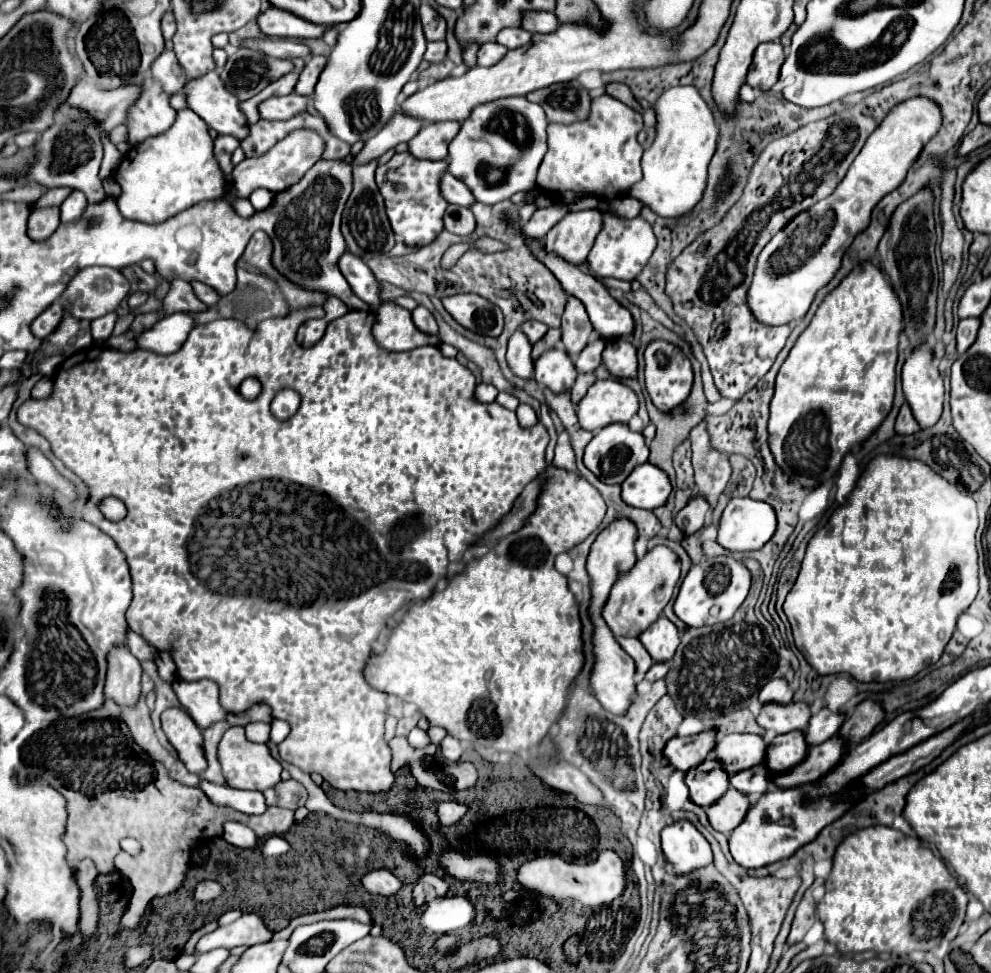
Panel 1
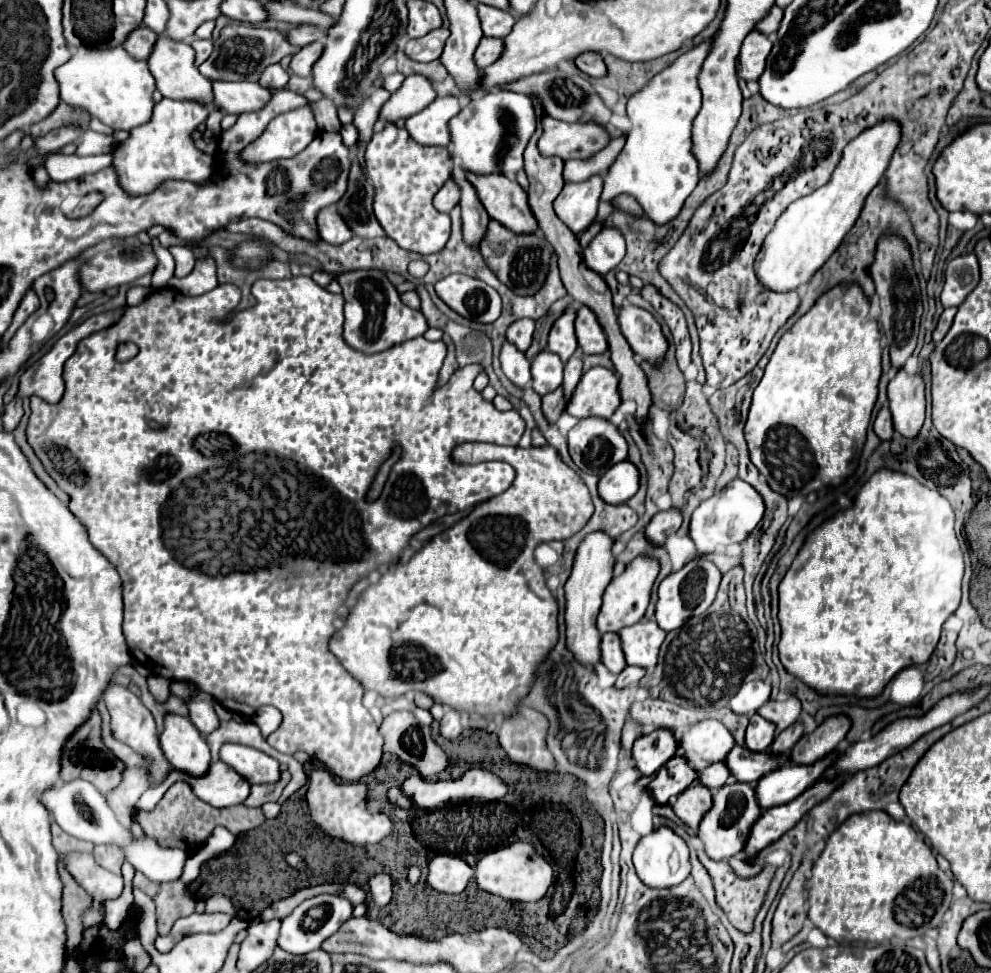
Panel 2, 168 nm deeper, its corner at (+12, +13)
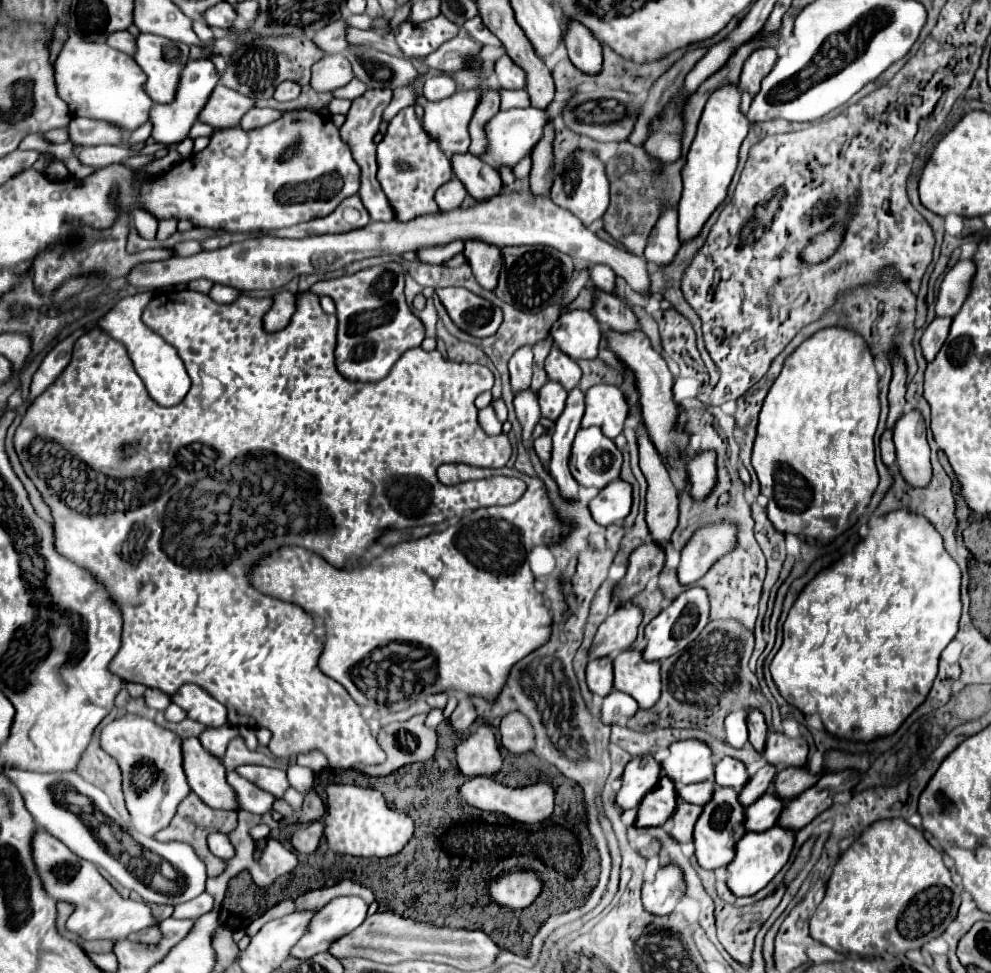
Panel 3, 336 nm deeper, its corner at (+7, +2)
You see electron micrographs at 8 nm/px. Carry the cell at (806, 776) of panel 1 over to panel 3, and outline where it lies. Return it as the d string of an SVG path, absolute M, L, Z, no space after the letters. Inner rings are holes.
M723 757L715 765L715 783L721 787L733 787L741 789L747 783L745 765L733 757Z

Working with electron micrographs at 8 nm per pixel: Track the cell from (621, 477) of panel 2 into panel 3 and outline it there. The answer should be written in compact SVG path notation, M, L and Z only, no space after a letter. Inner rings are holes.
M621 479L611 481L589 501L589 511L599 525L623 521L631 511L631 485Z

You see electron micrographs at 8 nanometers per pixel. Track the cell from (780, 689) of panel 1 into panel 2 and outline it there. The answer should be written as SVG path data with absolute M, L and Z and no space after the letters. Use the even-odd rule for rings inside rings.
M766 680L748 682L732 696L730 708L738 714L754 714L764 702L768 702L770 692L772 692L772 686Z

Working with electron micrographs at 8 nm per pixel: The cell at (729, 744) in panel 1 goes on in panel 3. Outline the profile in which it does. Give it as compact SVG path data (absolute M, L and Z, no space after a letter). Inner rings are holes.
M679 741L669 747L669 757L661 761L661 773L665 773L675 789L701 783L715 773L711 749L701 741Z

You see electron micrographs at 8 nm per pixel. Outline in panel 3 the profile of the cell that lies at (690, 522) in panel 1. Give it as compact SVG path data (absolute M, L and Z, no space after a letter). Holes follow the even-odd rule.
M645 543L637 547L629 561L625 577L613 587L613 597L617 597L617 607L631 605L633 597L645 589L645 585L657 577L665 563L665 551L659 545Z

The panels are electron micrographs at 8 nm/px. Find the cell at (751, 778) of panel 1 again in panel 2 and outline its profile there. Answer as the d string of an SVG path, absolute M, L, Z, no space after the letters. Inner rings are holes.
M716 762L700 772L698 782L708 786L710 790L718 790L720 786L724 786L728 782L728 778L730 778L730 770L728 770L726 762Z

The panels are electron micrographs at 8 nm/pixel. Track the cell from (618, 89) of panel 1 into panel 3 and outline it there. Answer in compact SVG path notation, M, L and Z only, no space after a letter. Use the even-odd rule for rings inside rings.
M567 21L563 43L567 47L571 63L579 67L583 73L595 75L601 71L603 63L601 43L579 21Z

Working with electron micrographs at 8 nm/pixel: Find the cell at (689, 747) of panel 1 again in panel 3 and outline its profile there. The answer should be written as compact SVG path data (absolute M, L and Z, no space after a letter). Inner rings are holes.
M651 755L631 759L623 771L621 789L615 795L615 805L623 811L637 807L645 793L649 793L649 789L657 785L659 773L661 765Z

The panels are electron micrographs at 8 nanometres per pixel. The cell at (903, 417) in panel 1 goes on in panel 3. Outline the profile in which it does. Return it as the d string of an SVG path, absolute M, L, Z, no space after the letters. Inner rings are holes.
M887 429L883 435L881 435L881 459L887 467L891 467L895 463L895 445L893 445L893 433Z

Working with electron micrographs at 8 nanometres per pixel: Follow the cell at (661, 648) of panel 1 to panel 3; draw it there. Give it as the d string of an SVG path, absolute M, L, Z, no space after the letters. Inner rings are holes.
M623 651L613 659L615 683L613 687L621 693L629 693L639 709L649 709L659 701L661 695L661 669L659 663L647 663L641 651Z

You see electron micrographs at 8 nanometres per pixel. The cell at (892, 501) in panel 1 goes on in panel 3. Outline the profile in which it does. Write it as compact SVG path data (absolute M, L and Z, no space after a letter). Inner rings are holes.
M905 509L881 517L867 539L833 567L821 571L791 607L783 625L783 645L771 661L779 693L803 715L817 713L825 731L839 739L869 743L893 735L933 687L939 655L957 633L959 589L961 571L925 517Z

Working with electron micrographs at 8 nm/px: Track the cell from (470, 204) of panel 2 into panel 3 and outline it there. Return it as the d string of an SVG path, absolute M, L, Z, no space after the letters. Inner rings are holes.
M465 241L465 257L473 269L477 283L493 291L497 287L499 271L501 271L501 253L493 245L485 245L481 241Z

